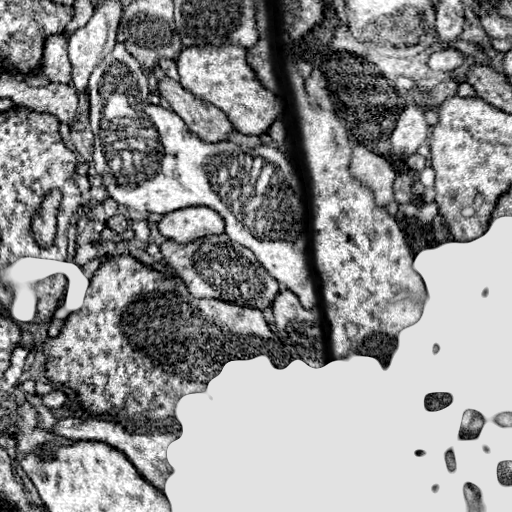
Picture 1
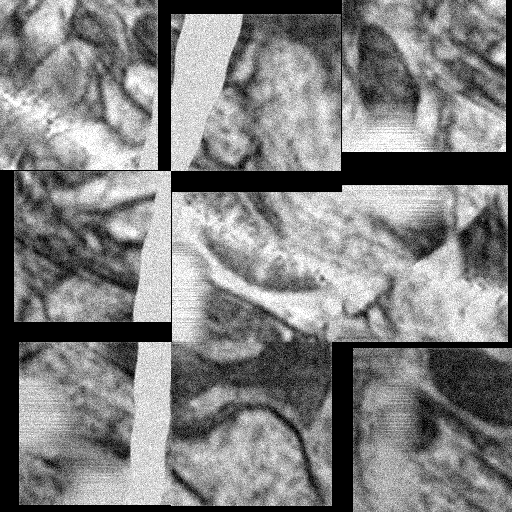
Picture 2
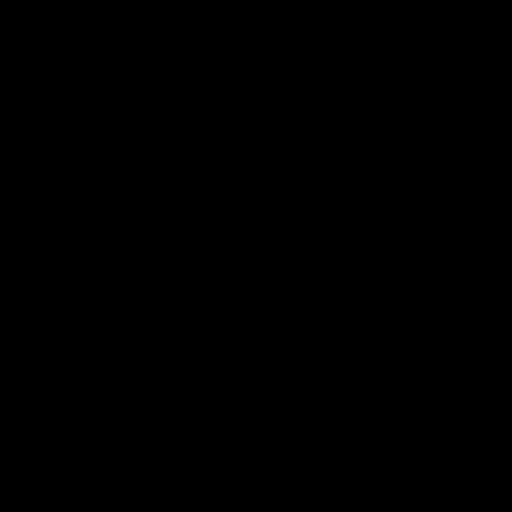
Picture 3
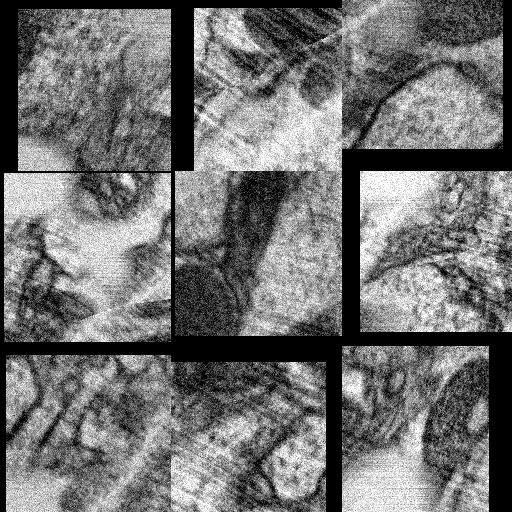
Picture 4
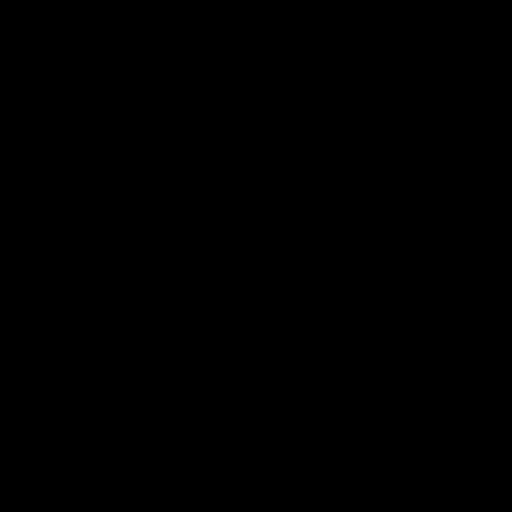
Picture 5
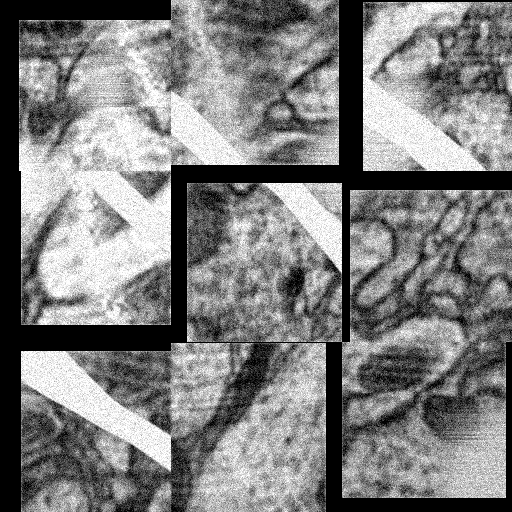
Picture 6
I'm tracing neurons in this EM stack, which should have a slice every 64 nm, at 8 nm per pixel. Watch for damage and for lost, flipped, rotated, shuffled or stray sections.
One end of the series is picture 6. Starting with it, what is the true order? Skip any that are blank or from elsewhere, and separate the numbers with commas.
6, 4, 2, 1

